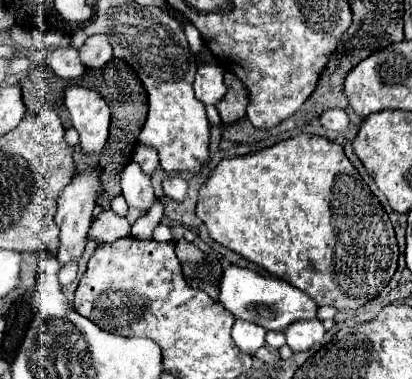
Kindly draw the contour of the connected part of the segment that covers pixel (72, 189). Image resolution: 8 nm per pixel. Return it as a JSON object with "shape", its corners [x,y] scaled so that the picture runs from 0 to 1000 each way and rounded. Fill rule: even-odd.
{"shape":[[[223,438],[223,443],[209,443],[199,454],[184,454],[175,480],[141,517],[141,554],[136,554],[131,580],[146,602],[146,654],[141,654],[141,670],[136,670],[146,697],[160,697],[170,686],[189,686],[204,665],[209,617],[214,617],[218,591],[223,591],[223,559],[228,559],[228,544],[238,538],[238,522],[248,512],[243,459],[248,459],[243,438]]]}

